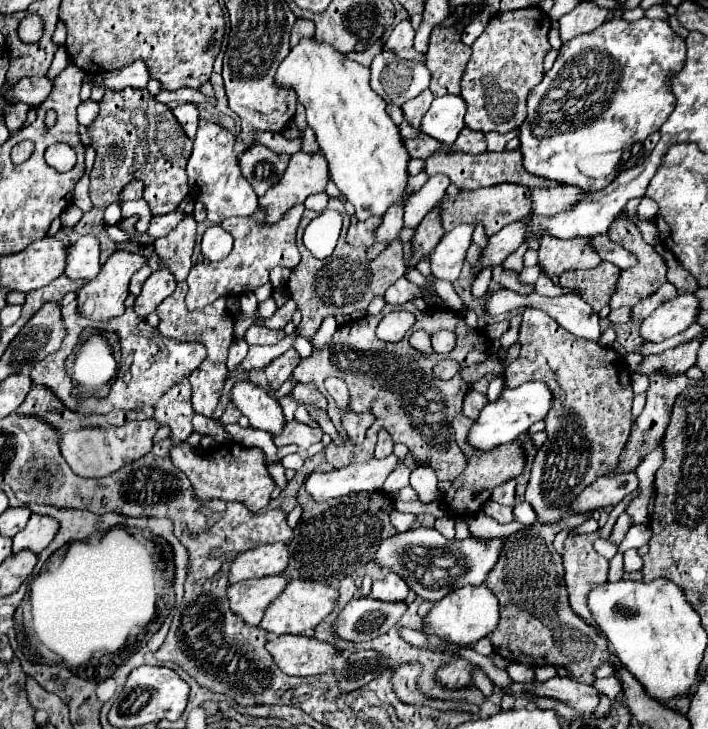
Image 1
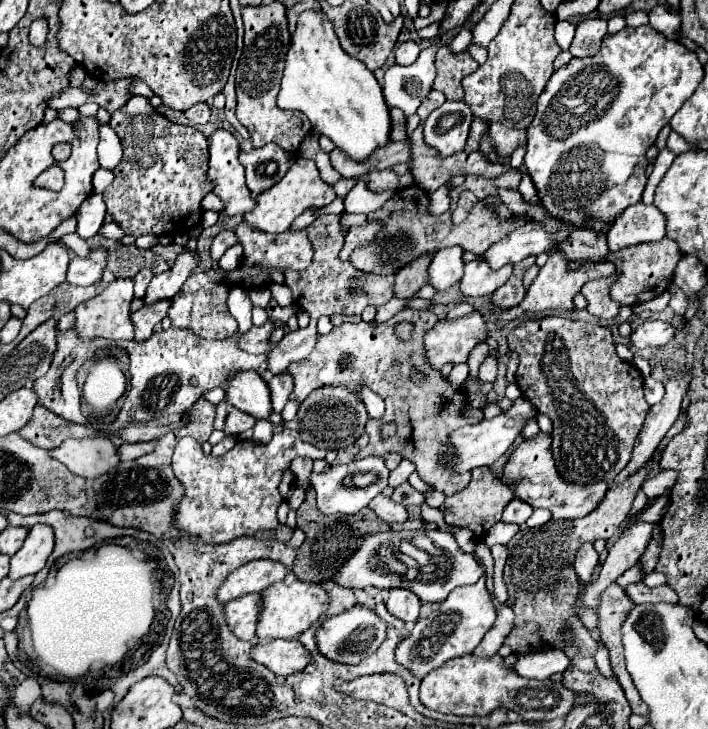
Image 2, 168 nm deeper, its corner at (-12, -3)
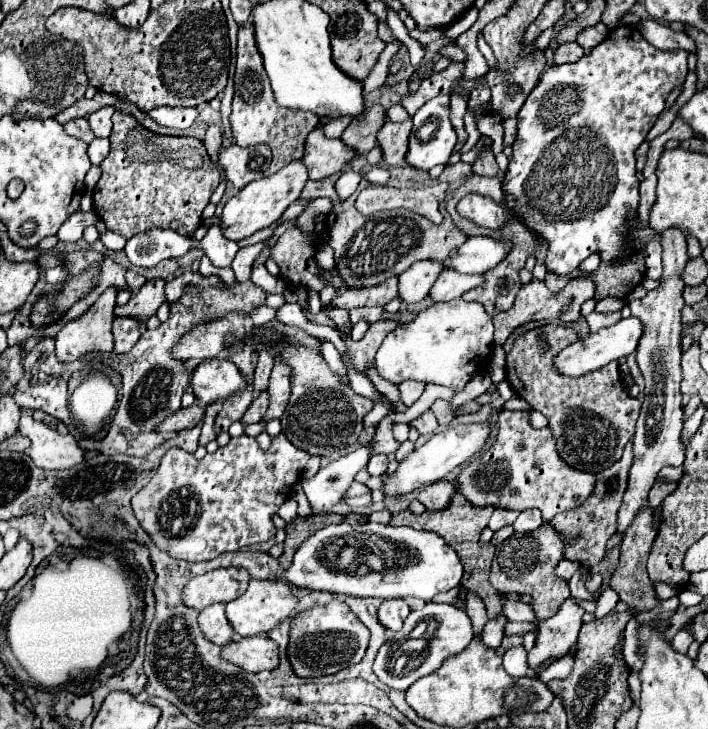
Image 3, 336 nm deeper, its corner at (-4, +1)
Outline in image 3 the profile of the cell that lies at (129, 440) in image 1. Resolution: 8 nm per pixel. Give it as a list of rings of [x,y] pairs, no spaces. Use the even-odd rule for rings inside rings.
[[[22,409],[18,431],[32,441],[28,455],[40,469],[72,469],[84,461],[84,451],[72,435],[60,435],[56,429],[34,421],[28,409]]]

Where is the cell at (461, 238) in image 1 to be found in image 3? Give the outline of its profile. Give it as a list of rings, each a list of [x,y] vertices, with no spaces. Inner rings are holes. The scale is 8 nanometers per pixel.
[[[418,261],[398,277],[398,297],[404,303],[422,301],[442,271],[440,261]]]

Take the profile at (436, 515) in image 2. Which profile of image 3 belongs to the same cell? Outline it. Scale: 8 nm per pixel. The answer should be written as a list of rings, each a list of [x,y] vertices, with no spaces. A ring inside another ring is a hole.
[[[426,603],[420,611],[412,611],[406,617],[404,627],[380,647],[374,659],[374,673],[378,681],[382,681],[384,685],[398,691],[406,691],[420,677],[440,669],[440,665],[448,657],[462,653],[470,641],[472,641],[472,625],[462,609],[456,609],[454,605],[446,603],[444,605]]]

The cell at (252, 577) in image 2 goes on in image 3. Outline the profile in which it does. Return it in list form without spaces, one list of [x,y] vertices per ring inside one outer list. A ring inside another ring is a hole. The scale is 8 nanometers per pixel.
[[[214,569],[188,581],[182,589],[182,605],[202,611],[214,603],[228,603],[246,591],[248,581],[250,575],[246,569]]]

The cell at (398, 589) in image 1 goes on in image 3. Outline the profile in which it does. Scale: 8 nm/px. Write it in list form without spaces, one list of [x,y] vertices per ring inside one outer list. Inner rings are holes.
[[[390,599],[390,601],[384,601],[380,605],[380,609],[378,609],[378,621],[386,629],[396,633],[402,627],[404,619],[408,617],[408,613],[410,613],[410,607],[402,599]]]

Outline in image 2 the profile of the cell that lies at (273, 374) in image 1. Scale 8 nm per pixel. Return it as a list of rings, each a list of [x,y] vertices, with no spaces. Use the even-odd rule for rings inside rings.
[[[286,371],[278,373],[268,381],[268,387],[272,391],[272,409],[274,413],[280,413],[292,393],[292,375]]]

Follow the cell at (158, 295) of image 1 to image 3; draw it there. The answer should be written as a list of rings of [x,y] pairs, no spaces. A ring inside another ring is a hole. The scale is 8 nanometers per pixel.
[[[128,317],[114,319],[112,335],[114,335],[114,353],[126,353],[136,345],[140,337],[140,325]]]

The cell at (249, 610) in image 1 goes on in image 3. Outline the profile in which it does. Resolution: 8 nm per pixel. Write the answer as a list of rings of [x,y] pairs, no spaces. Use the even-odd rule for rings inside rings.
[[[216,603],[210,605],[208,609],[198,613],[198,625],[200,631],[204,633],[204,637],[208,637],[208,641],[212,641],[214,645],[228,645],[230,637],[234,633],[234,629],[230,627],[226,615],[224,615],[224,603]]]

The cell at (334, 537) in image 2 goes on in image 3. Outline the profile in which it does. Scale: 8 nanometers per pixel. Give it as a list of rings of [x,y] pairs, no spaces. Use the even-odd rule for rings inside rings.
[[[312,515],[308,519],[294,519],[292,523],[286,525],[286,541],[284,541],[284,553],[280,555],[278,563],[282,569],[288,569],[292,555],[296,553],[298,545],[302,541],[306,541],[314,531],[330,525],[330,523],[340,523],[340,521],[348,521],[348,523],[366,523],[366,515],[348,515],[348,517],[340,517],[340,515]]]

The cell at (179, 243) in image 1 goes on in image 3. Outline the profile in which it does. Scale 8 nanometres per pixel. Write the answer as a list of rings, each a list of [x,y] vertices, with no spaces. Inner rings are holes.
[[[164,279],[146,281],[144,287],[140,287],[136,293],[132,293],[132,299],[124,307],[116,307],[116,317],[130,317],[134,321],[146,323],[152,315],[156,315],[156,309],[166,301],[164,297]]]

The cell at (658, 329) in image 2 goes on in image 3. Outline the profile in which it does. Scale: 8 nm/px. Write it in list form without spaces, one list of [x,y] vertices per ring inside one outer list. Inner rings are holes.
[[[636,317],[620,319],[612,327],[604,327],[600,331],[596,331],[596,333],[590,333],[588,337],[580,337],[572,345],[566,345],[554,357],[554,369],[558,369],[560,375],[582,377],[582,375],[586,375],[586,373],[590,373],[594,369],[600,369],[600,367],[608,365],[610,361],[618,361],[620,357],[626,357],[626,355],[634,353],[638,341],[640,341],[640,335],[642,335],[642,323]]]

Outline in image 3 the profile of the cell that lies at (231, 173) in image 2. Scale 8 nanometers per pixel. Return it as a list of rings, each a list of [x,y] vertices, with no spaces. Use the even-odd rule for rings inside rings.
[[[210,125],[210,127],[206,129],[204,145],[206,145],[206,151],[208,151],[208,155],[212,157],[214,165],[218,165],[218,161],[216,161],[216,159],[218,159],[218,151],[222,149],[222,131],[220,131],[218,125]]]

